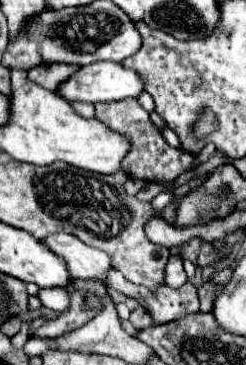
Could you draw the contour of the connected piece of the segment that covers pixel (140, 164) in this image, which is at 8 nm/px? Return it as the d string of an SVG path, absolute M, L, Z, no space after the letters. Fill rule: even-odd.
M130 98L130 100L118 100L118 102L98 102L98 104L94 104L94 108L96 108L94 116L100 122L106 122L106 126L110 126L112 130L118 130L122 134L130 134L132 148L130 148L130 154L126 158L126 174L128 176L142 178L142 180L148 180L148 182L172 182L180 174L186 172L190 164L194 164L194 162L206 162L215 153L216 147L211 142L206 144L198 156L168 146L166 140L162 138L160 128L156 128L152 124L148 112L134 98Z

